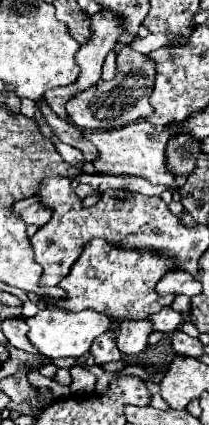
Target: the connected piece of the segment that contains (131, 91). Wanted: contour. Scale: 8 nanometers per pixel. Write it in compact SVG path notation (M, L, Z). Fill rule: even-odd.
M121 48L117 56L117 74L113 80L105 82L99 80L89 90L77 94L73 100L67 102L67 112L71 122L81 126L83 130L113 130L133 124L141 118L147 118L153 112L149 104L149 96L153 92L153 78L155 78L155 64L145 54L135 52L131 48Z

